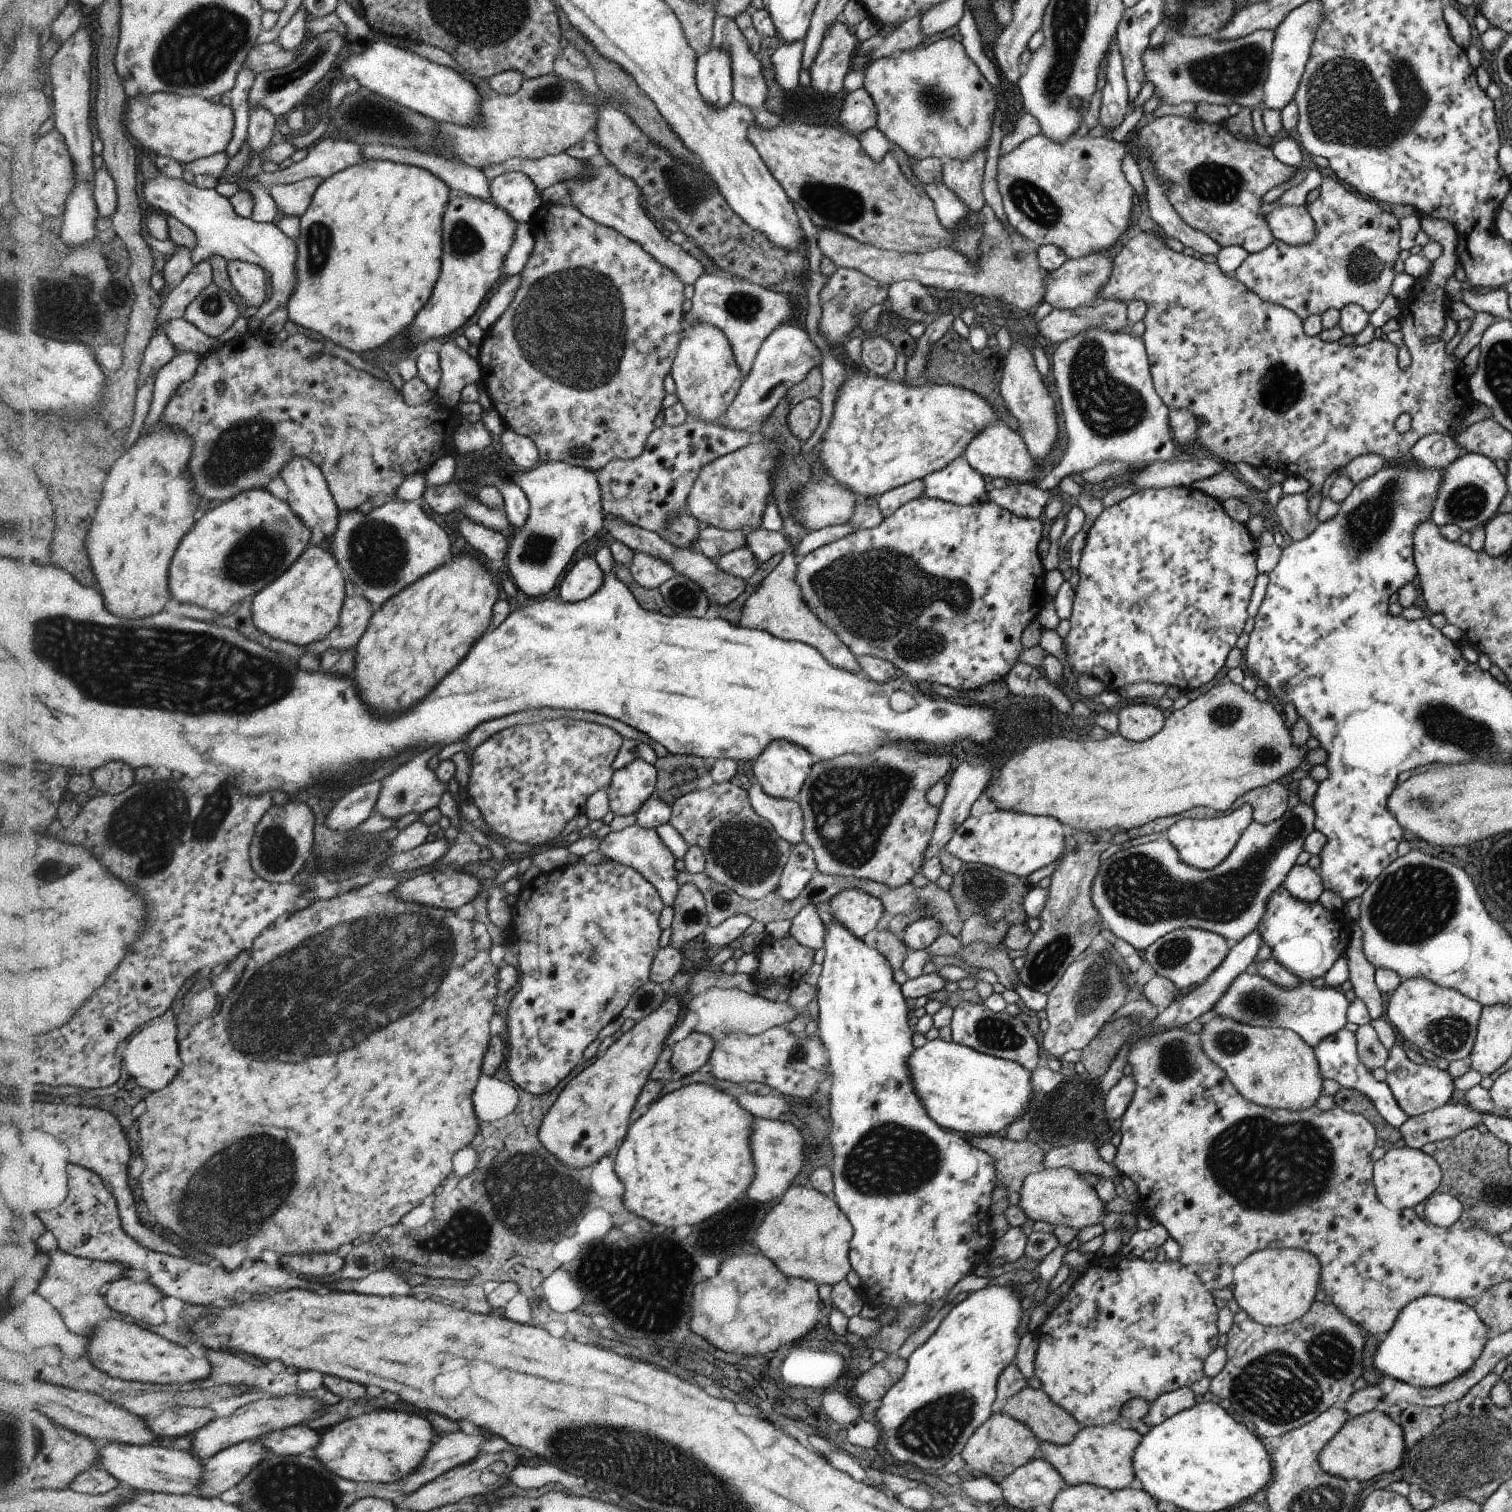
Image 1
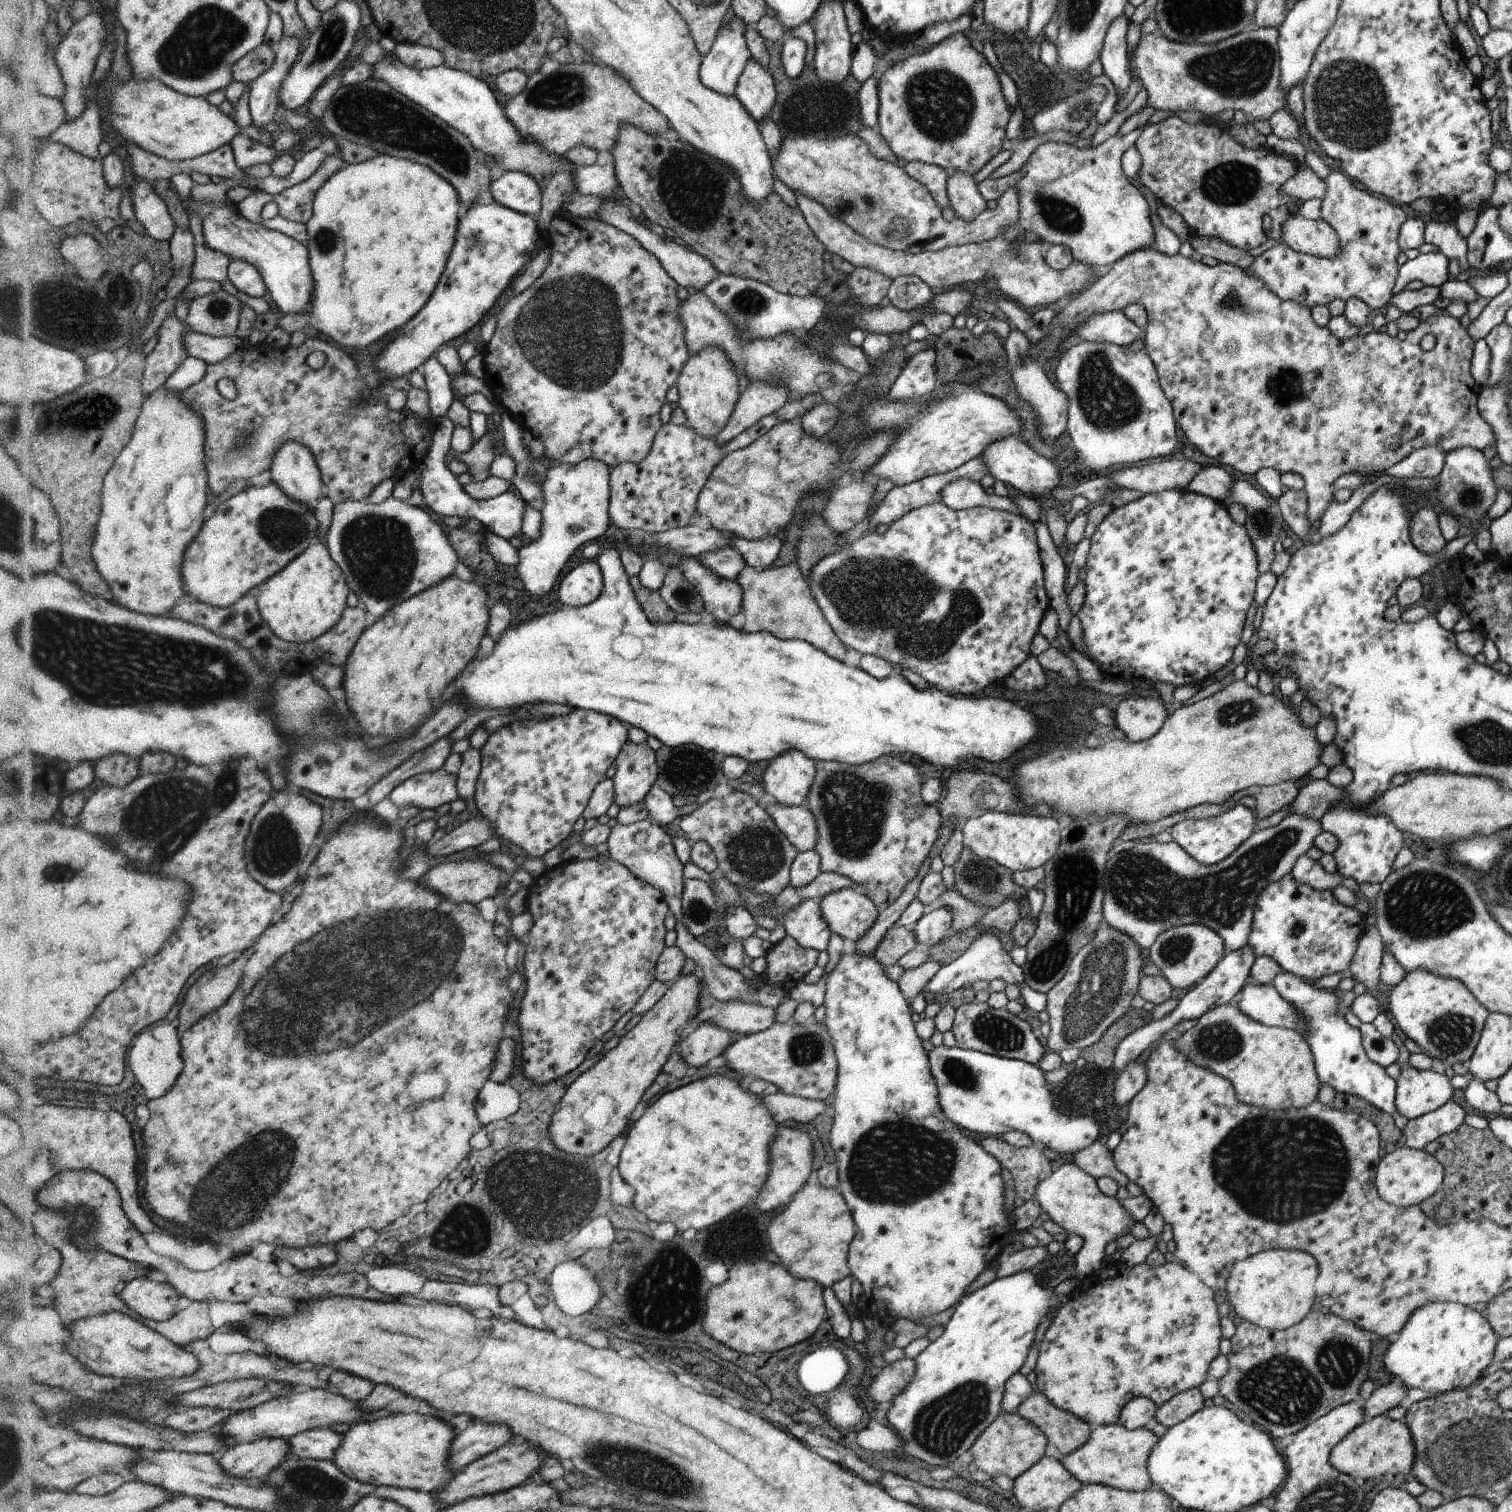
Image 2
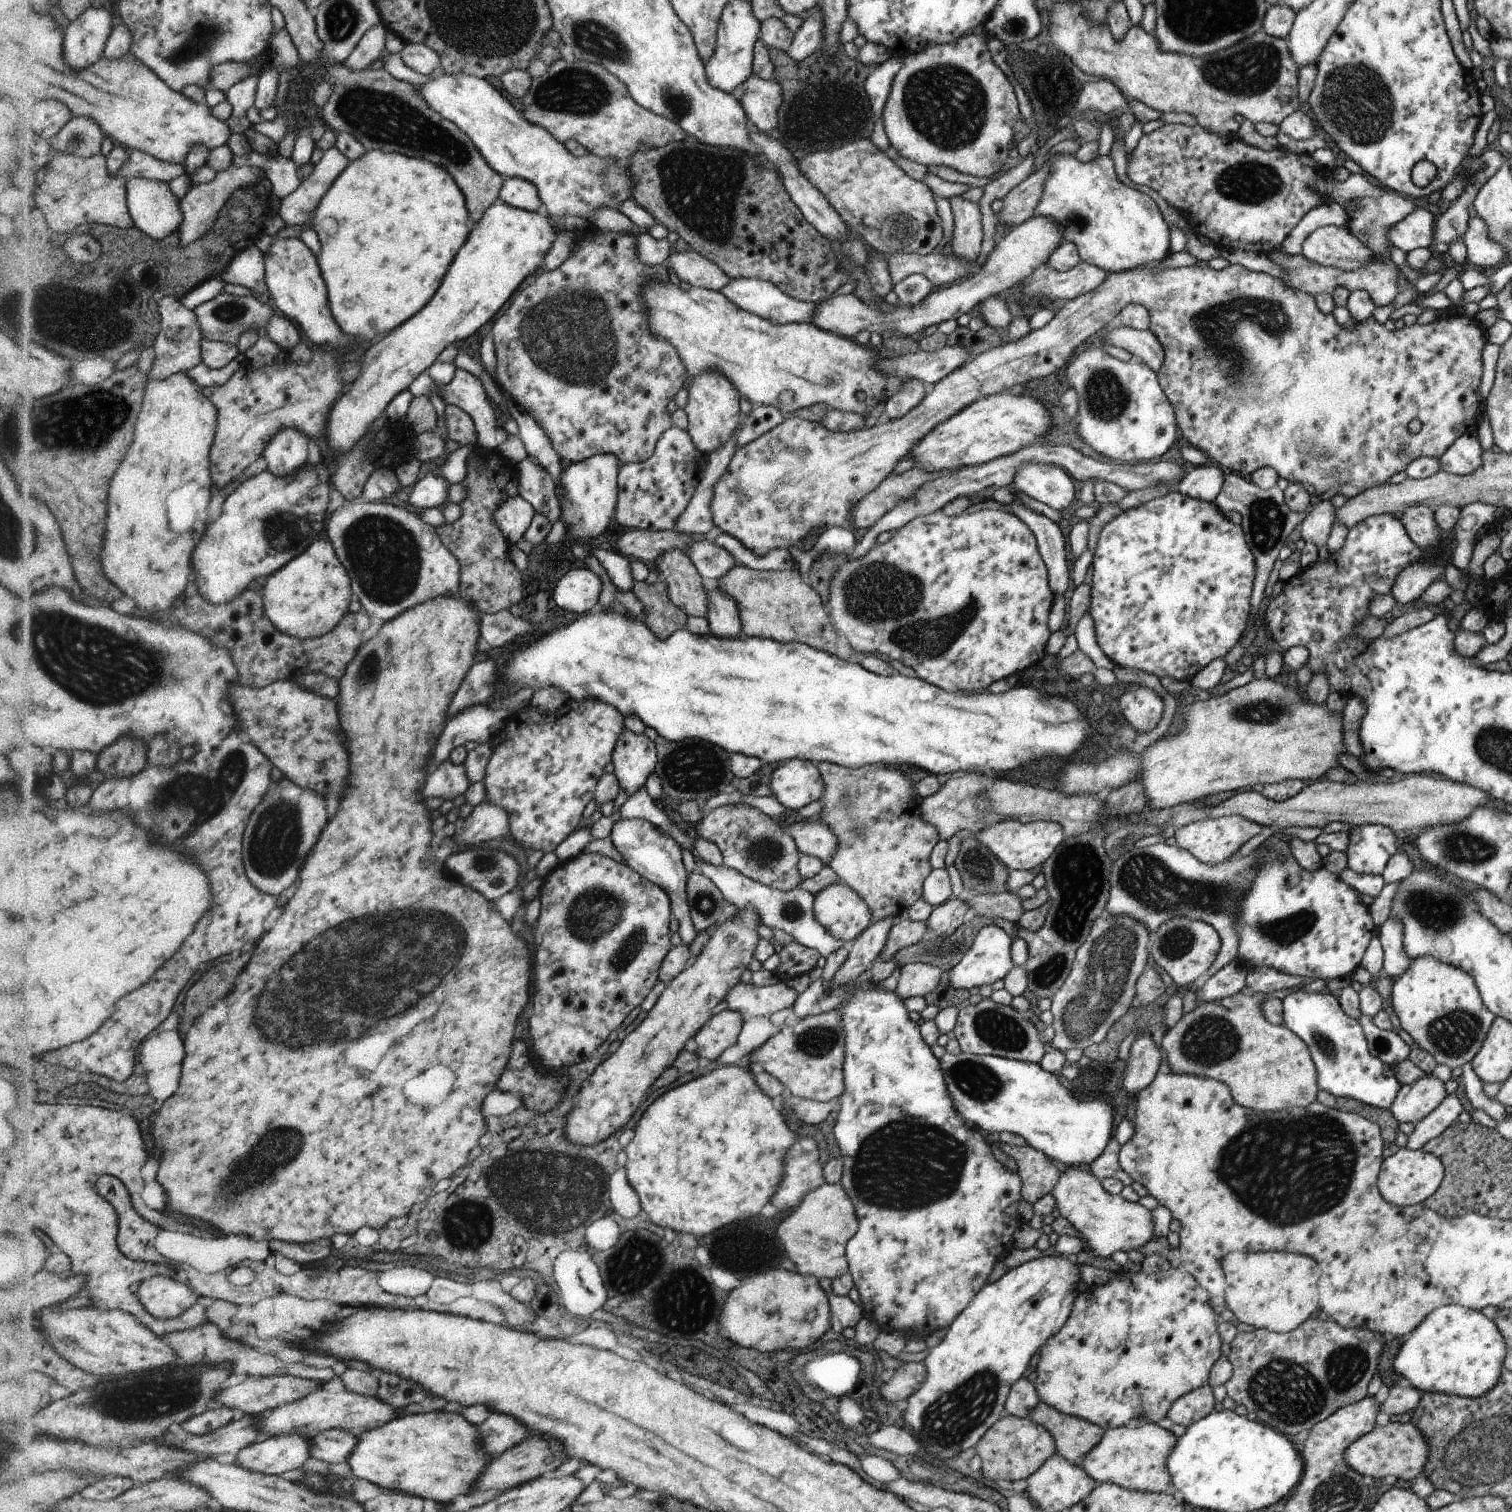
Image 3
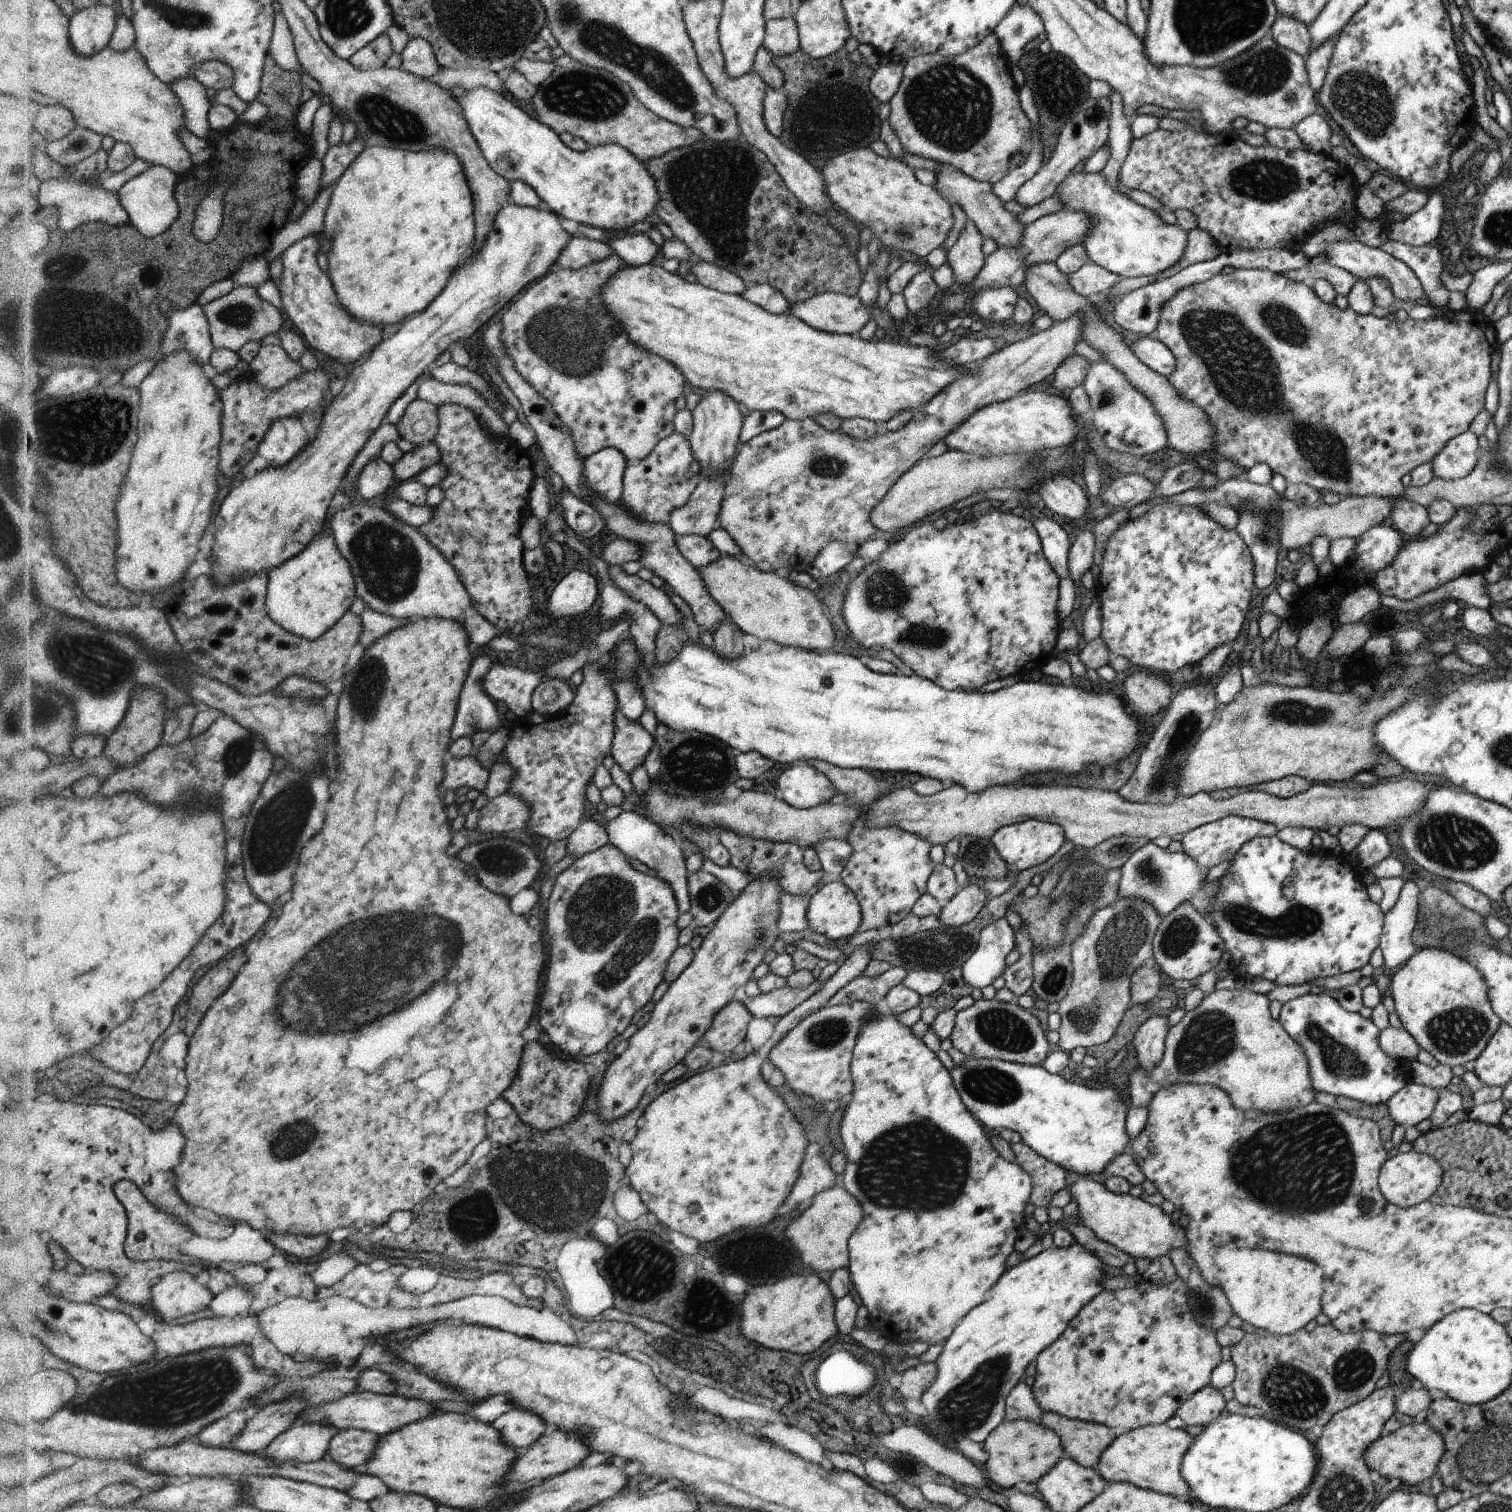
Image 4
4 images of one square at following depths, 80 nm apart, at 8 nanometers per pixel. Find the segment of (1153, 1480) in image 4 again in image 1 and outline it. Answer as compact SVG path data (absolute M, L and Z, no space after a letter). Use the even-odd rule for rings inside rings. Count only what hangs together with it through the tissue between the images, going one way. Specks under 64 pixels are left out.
M1120 1422L1086 1426L1078 1432L1071 1444L1057 1446L1045 1441L1046 1453L1042 1460L1050 1462L1068 1486L1087 1483L1112 1490L1127 1489L1138 1482L1134 1476L1133 1455L1141 1441L1142 1435L1133 1427L1121 1427Z

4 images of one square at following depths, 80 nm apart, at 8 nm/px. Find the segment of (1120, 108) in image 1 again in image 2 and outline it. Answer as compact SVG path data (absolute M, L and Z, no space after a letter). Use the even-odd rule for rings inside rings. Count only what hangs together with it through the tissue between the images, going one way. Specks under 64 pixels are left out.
M1118 16L1110 26L1105 37L1104 49L1101 51L1101 64L1104 74L1112 82L1116 91L1117 101L1122 99L1131 83L1130 60L1128 59L1127 32L1130 20Z

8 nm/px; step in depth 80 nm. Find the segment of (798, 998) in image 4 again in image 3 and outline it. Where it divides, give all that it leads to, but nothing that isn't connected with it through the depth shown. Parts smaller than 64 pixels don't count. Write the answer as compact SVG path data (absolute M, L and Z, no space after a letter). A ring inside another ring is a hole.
M784 980L764 988L746 986L741 981L730 990L725 1004L726 1008L739 1012L744 1018L770 1017L774 1012L792 1007L798 996L798 992L794 988L788 988Z

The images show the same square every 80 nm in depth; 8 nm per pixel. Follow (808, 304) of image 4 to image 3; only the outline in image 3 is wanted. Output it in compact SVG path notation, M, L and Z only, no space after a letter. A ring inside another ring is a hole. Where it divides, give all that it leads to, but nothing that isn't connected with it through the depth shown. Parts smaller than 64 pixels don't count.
M1033 216L1013 229L999 242L996 242L994 250L988 254L982 268L976 269L961 282L939 288L912 308L899 305L885 309L870 308L854 294L832 296L828 300L820 301L812 322L818 329L852 339L858 332L864 330L878 334L888 331L894 332L898 336L903 334L910 337L915 333L922 333L929 326L939 326L940 322L957 320L963 314L971 313L976 305L991 295L1010 293L1016 284L1020 284L1022 280L1026 280L1030 276L1032 270L1036 270L1042 264L1047 264L1052 252L1063 244L1062 226L1058 226L1052 220L1042 218L1042 216Z

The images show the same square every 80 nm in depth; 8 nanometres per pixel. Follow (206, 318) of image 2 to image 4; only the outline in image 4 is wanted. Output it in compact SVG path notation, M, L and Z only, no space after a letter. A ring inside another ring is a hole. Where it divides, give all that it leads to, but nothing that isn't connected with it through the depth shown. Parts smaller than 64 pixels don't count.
M254 286L238 287L228 295L207 304L205 308L206 314L210 318L215 347L228 348L235 352L240 352L250 340L258 342L261 346L264 344L264 340L262 340L264 336L276 335L284 324L280 309L272 306L270 302L266 302L258 294L258 288L254 288Z

